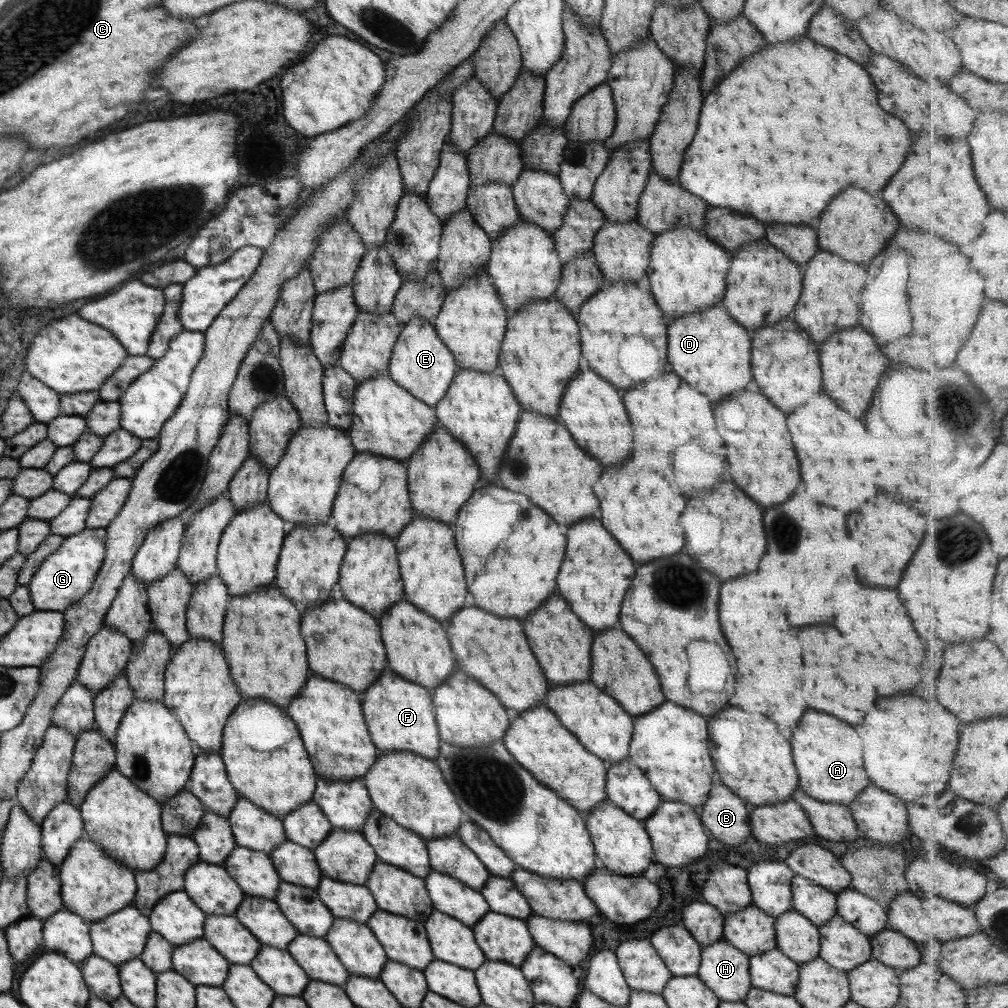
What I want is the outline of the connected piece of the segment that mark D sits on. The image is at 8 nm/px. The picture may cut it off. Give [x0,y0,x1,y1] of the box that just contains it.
[667,305,752,402]

